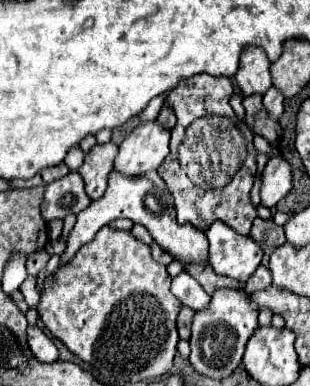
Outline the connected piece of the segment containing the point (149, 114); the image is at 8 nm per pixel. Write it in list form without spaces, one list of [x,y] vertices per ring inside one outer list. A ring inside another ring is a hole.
[[[166,92],[166,94],[160,94],[158,98],[152,98],[152,102],[150,102],[150,104],[146,106],[146,110],[140,114],[140,120],[142,120],[142,122],[154,120],[154,118],[160,114],[160,110],[162,110],[166,98],[168,98],[168,92]]]

